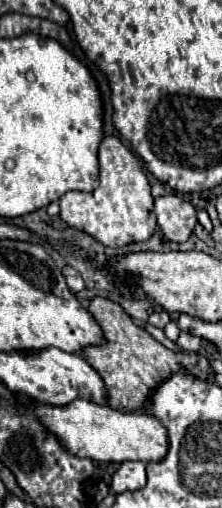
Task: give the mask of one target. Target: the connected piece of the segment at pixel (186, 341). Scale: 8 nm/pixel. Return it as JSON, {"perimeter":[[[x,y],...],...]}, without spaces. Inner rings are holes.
{"perimeter":[[[180,332],[176,344],[180,346],[180,350],[186,350],[186,352],[196,352],[200,348],[200,338],[188,334],[188,332]]]}

